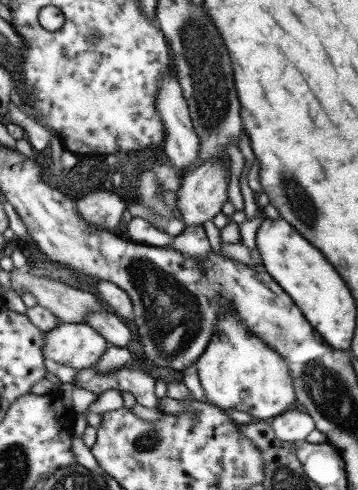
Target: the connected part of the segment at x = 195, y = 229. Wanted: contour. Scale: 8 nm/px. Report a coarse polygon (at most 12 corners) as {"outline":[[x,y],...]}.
{"outline":[[202,225],[185,227],[165,247],[197,261],[211,253]]}

